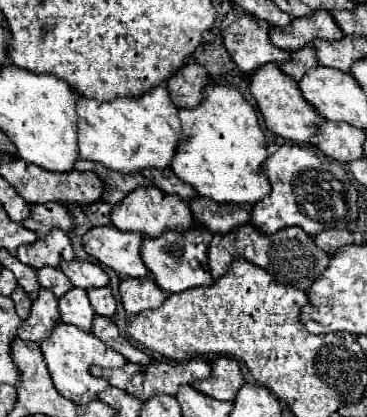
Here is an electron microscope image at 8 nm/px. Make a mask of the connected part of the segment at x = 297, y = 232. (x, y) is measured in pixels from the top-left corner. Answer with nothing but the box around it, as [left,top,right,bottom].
[207,223,329,293]

